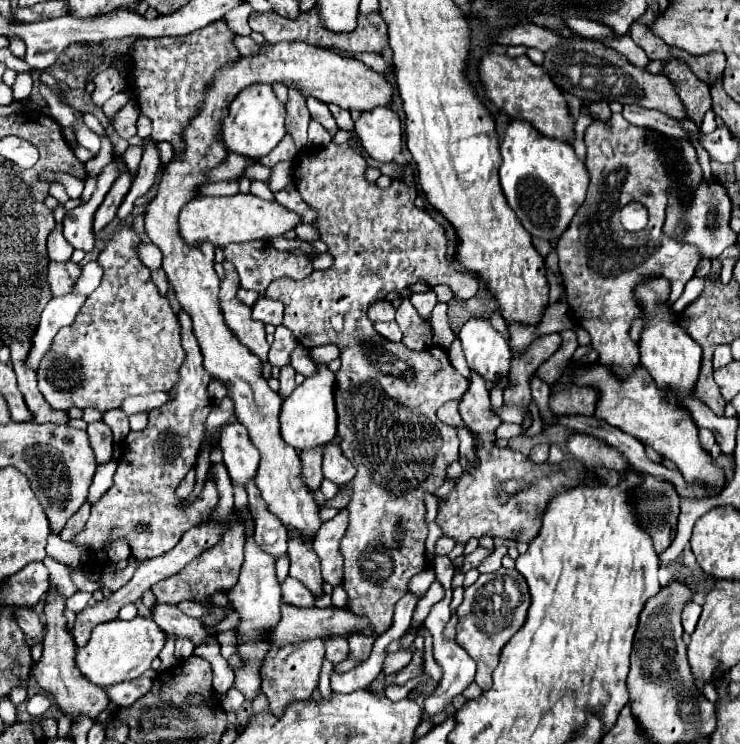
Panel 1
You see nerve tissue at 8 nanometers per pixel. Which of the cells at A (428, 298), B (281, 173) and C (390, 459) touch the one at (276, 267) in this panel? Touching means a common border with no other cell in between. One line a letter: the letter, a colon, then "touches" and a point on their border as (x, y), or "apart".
A: apart
B: apart
C: touches (288, 277)

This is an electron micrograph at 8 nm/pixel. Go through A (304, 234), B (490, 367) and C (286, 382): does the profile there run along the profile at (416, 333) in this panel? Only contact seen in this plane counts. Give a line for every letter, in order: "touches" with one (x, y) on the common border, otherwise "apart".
A: apart
B: apart
C: apart

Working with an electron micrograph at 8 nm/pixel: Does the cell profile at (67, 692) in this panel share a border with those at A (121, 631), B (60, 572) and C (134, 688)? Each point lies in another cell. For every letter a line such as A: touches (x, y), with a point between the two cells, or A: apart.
A: touches (83, 674)
B: touches (57, 594)
C: touches (107, 695)

